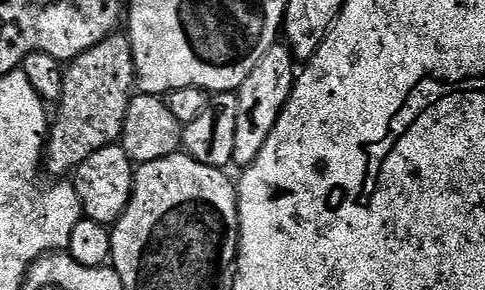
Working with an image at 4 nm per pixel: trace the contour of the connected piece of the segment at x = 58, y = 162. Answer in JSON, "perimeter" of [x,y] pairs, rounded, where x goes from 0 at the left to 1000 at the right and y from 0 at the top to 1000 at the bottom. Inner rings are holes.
{"perimeter":[[[262,121],[221,124],[208,152],[186,159],[186,172],[177,172],[161,200],[146,207],[132,241],[132,293],[120,348],[124,376],[111,386],[99,493],[91,500],[89,576],[95,583],[97,603],[101,593],[107,603],[101,610],[107,614],[138,610],[132,603],[138,593],[140,603],[155,597],[157,576],[169,559],[177,559],[177,545],[186,545],[186,531],[241,493],[254,472],[260,393],[268,379],[268,352],[282,303],[280,217],[272,183],[272,145]]]}

